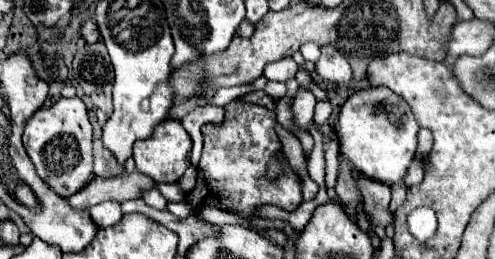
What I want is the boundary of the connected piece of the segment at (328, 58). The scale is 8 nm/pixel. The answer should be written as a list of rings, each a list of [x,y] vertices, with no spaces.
[[[322,47],[320,51],[322,51],[320,59],[314,63],[316,73],[324,81],[330,81],[330,83],[350,83],[352,69],[350,69],[348,61],[344,61],[344,57],[332,47]]]

